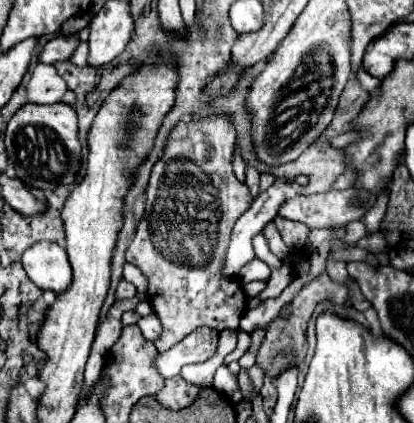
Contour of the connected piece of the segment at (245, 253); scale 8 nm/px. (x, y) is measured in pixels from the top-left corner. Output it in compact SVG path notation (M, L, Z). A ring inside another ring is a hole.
M275 181L273 187L265 193L259 193L255 203L239 217L239 221L233 227L231 241L225 255L223 265L223 277L235 277L239 275L239 269L255 259L253 253L253 237L265 229L269 221L277 217L279 205L283 205L285 189L289 187L289 181Z

